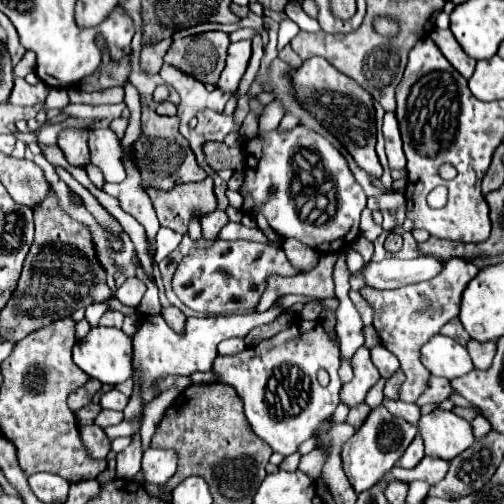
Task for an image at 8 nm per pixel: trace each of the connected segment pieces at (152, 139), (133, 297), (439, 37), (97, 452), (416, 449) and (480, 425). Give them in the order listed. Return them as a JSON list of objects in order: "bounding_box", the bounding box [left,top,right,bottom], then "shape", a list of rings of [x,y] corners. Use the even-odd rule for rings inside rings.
[{"bounding_box":[130,106,206,190],"shape":[[[142,106],[140,138],[132,144],[130,160],[142,174],[142,188],[158,188],[158,190],[170,190],[184,182],[202,182],[206,178],[206,172],[196,164],[196,158],[188,146],[188,140],[178,132],[180,118],[166,118],[156,114],[146,106]]]},{"bounding_box":[114,276,146,308],"shape":[[[134,276],[134,278],[128,278],[128,280],[114,292],[114,296],[116,296],[124,306],[136,308],[136,306],[140,304],[144,292],[146,292],[146,284],[144,284],[140,278]]]},{"bounding_box":[430,28,476,80],"shape":[[[434,28],[430,32],[430,38],[438,44],[438,48],[442,50],[442,54],[446,56],[446,60],[468,80],[476,68],[476,60],[470,58],[462,48],[460,44],[456,42],[456,38],[452,36],[450,30],[440,30],[440,28]]]},{"bounding_box":[80,426,110,460],"shape":[[[82,426],[80,428],[80,438],[82,444],[86,446],[86,450],[90,452],[90,456],[94,456],[96,460],[106,458],[106,454],[110,452],[110,440],[106,438],[104,430],[98,426]]]},{"bounding_box":[400,436,424,468],"shape":[[[416,436],[414,440],[412,440],[412,444],[408,446],[408,450],[404,452],[404,456],[402,456],[402,460],[400,460],[400,464],[404,466],[404,468],[414,468],[420,460],[424,458],[424,448],[422,448],[422,436]]]},{"bounding_box":[472,416,492,438],"shape":[[[476,416],[476,418],[472,420],[472,428],[474,428],[474,436],[476,436],[476,438],[482,438],[482,436],[486,436],[488,432],[492,432],[490,422],[488,422],[484,416]]]}]

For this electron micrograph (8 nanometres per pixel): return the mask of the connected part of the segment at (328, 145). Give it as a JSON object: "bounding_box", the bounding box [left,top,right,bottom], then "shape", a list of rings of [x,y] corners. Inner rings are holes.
{"bounding_box":[240,126,366,254],"shape":[[[296,126],[294,130],[286,132],[276,128],[270,132],[258,132],[254,138],[246,140],[244,152],[246,152],[246,166],[244,166],[244,184],[240,188],[244,196],[242,204],[244,214],[252,216],[262,214],[272,226],[272,230],[276,230],[280,236],[294,238],[318,250],[320,254],[340,252],[344,246],[352,244],[358,238],[360,212],[366,206],[366,194],[362,186],[356,182],[344,154],[338,148],[334,148],[334,144],[326,136],[306,126]]]}

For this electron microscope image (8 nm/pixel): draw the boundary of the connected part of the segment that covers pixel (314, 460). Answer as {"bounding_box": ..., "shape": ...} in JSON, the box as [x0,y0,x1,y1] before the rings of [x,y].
{"bounding_box":[298,448,328,478],"shape":[[[316,448],[316,450],[312,450],[310,454],[302,456],[298,470],[302,470],[302,472],[306,472],[308,476],[316,478],[318,472],[322,472],[322,464],[326,462],[326,456],[328,456],[326,448]]]}

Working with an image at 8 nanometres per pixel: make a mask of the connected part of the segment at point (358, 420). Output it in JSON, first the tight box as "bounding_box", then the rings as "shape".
{"bounding_box":[346,402,370,428],"shape":[[[362,402],[362,404],[358,404],[358,406],[354,406],[350,412],[348,412],[348,418],[346,418],[346,422],[350,424],[350,426],[354,426],[354,428],[358,428],[360,424],[362,424],[362,420],[366,418],[366,414],[370,412],[370,408]]]}

